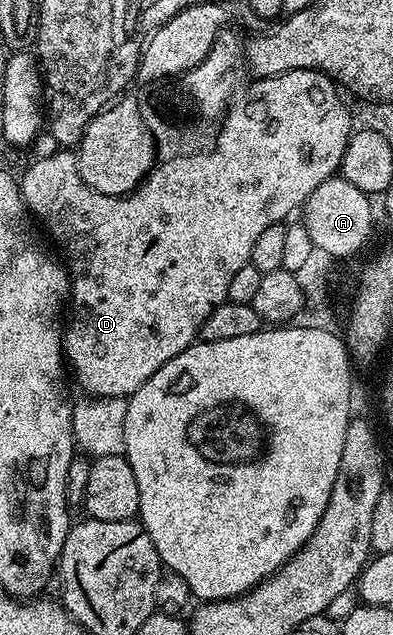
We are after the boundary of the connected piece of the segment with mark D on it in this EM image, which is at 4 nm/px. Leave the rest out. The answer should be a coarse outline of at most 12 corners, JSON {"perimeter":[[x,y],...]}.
{"perimeter":[[278,77],[263,158],[168,157],[105,196],[60,148],[21,174],[67,253],[63,352],[126,399],[199,338],[353,133]]}

